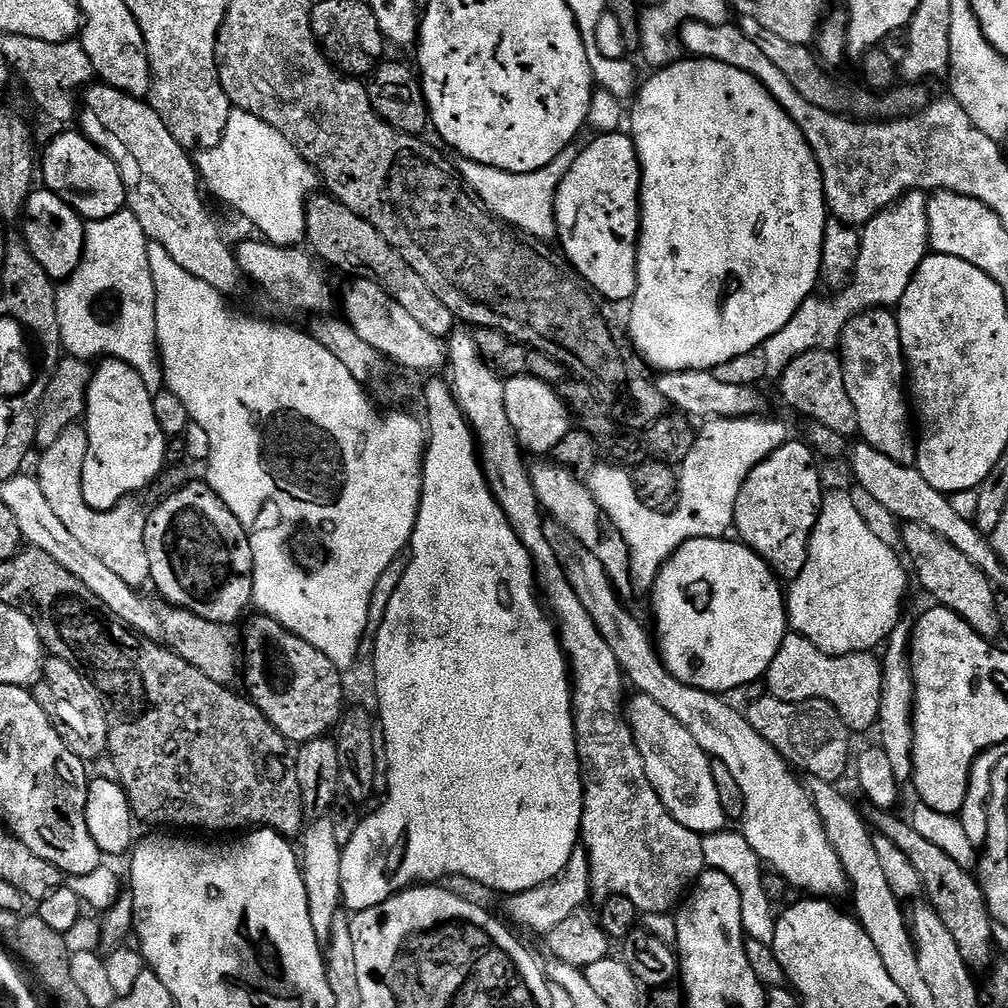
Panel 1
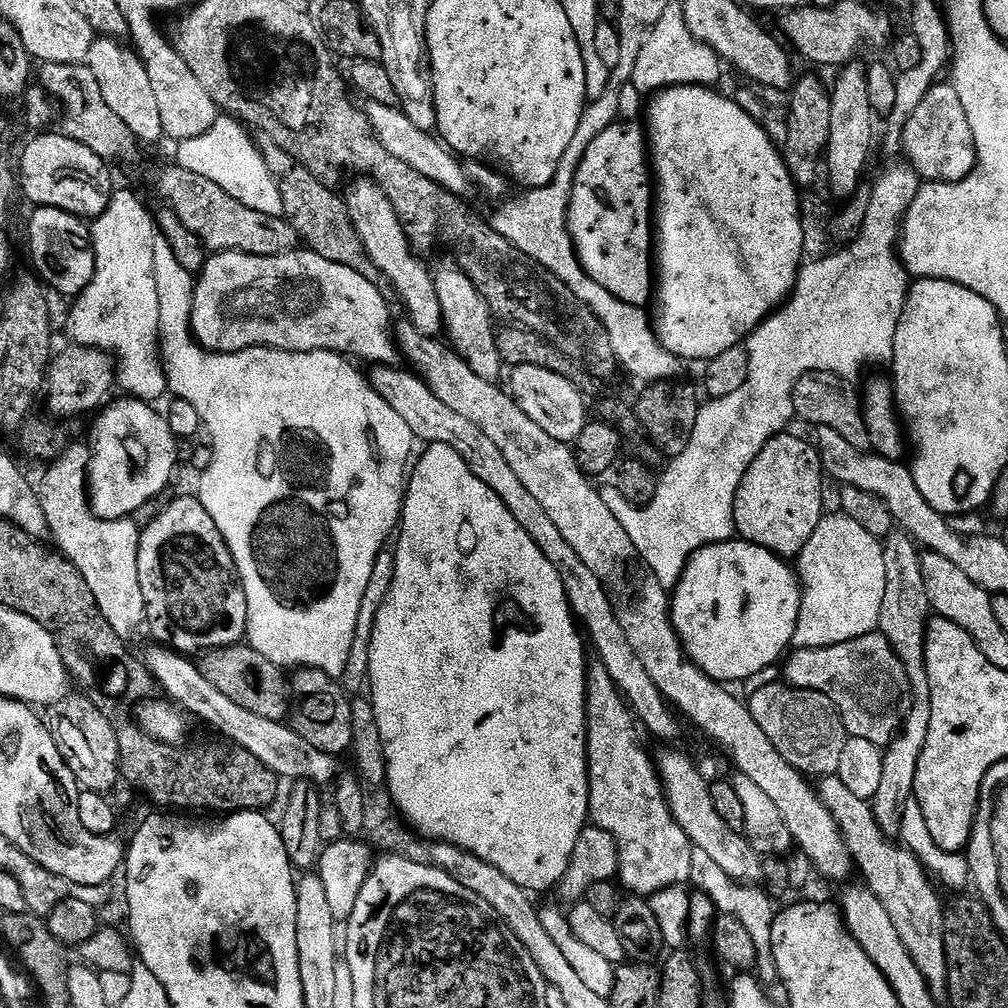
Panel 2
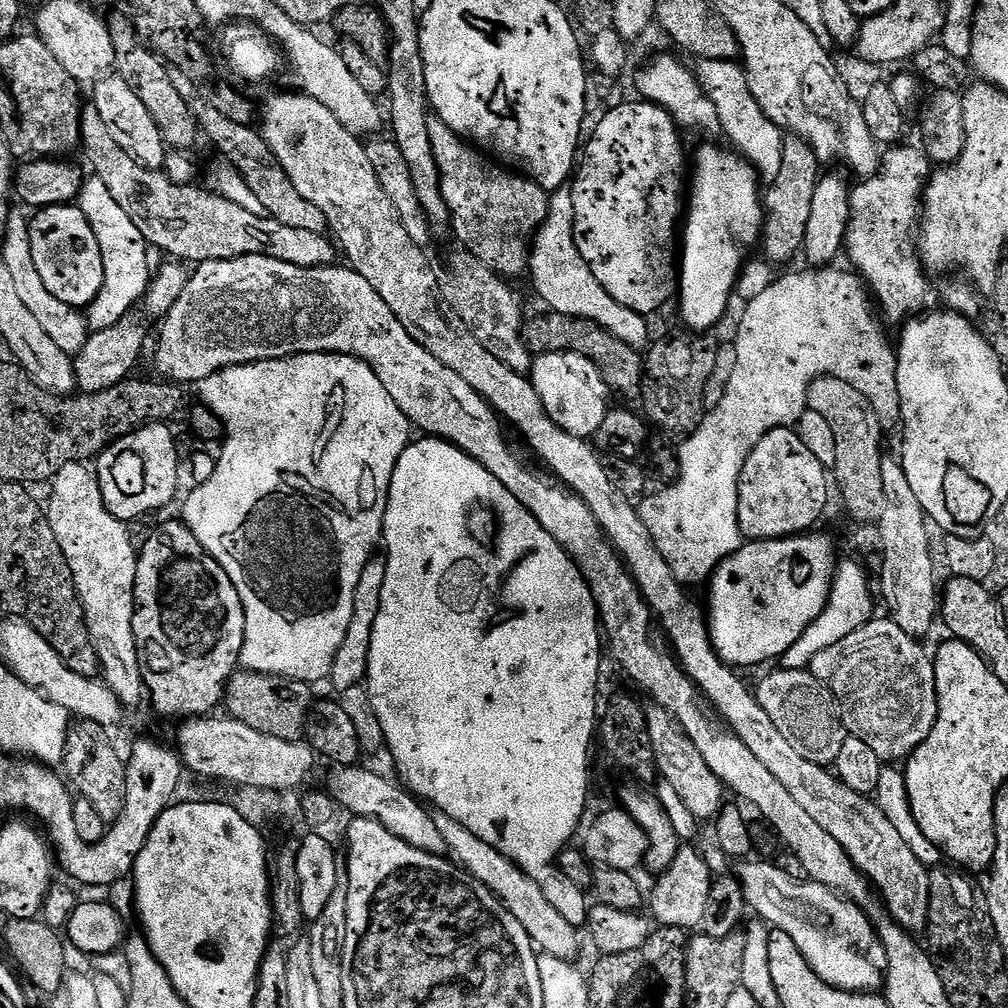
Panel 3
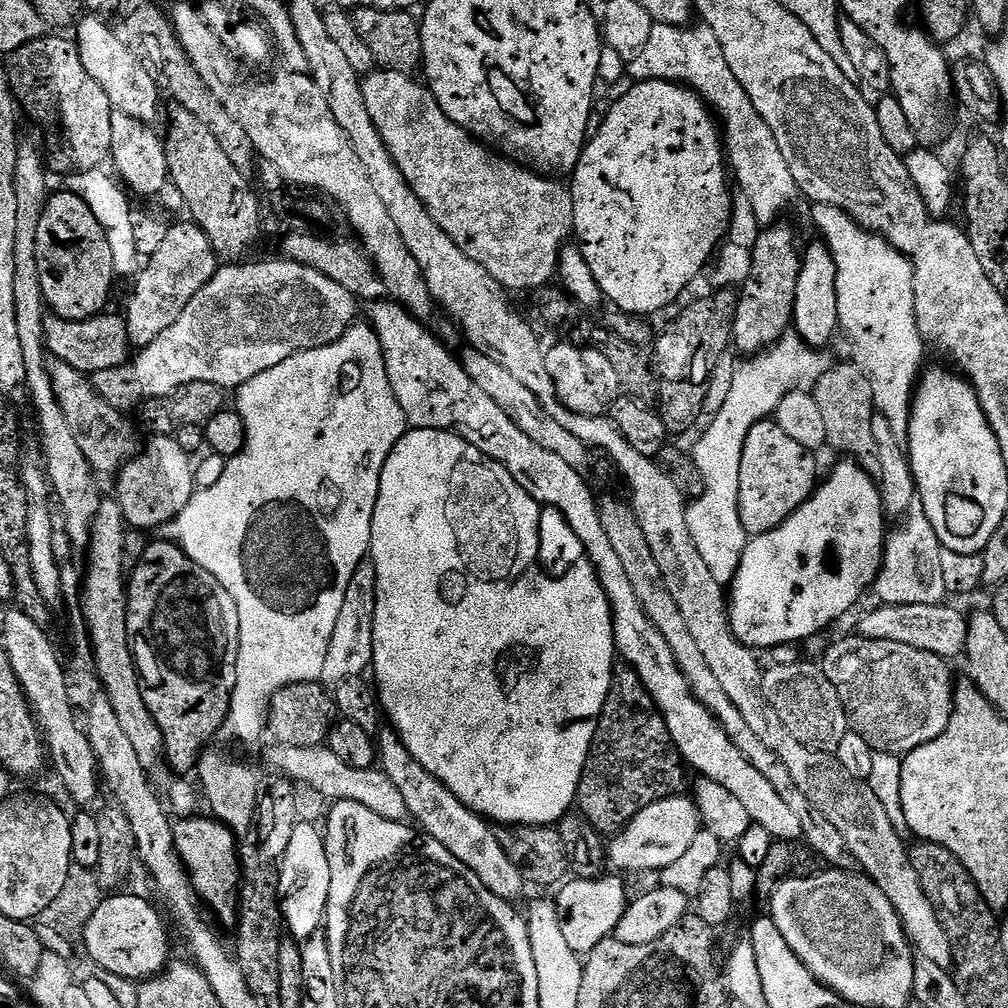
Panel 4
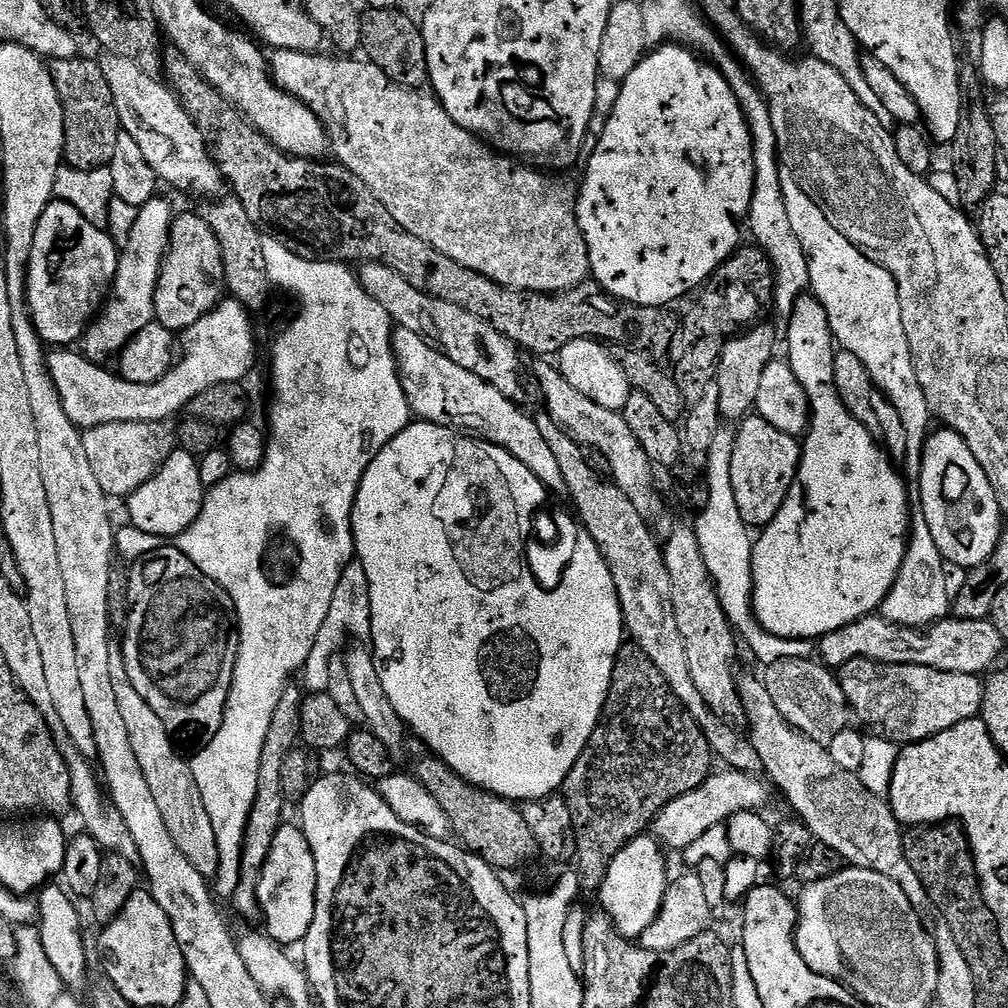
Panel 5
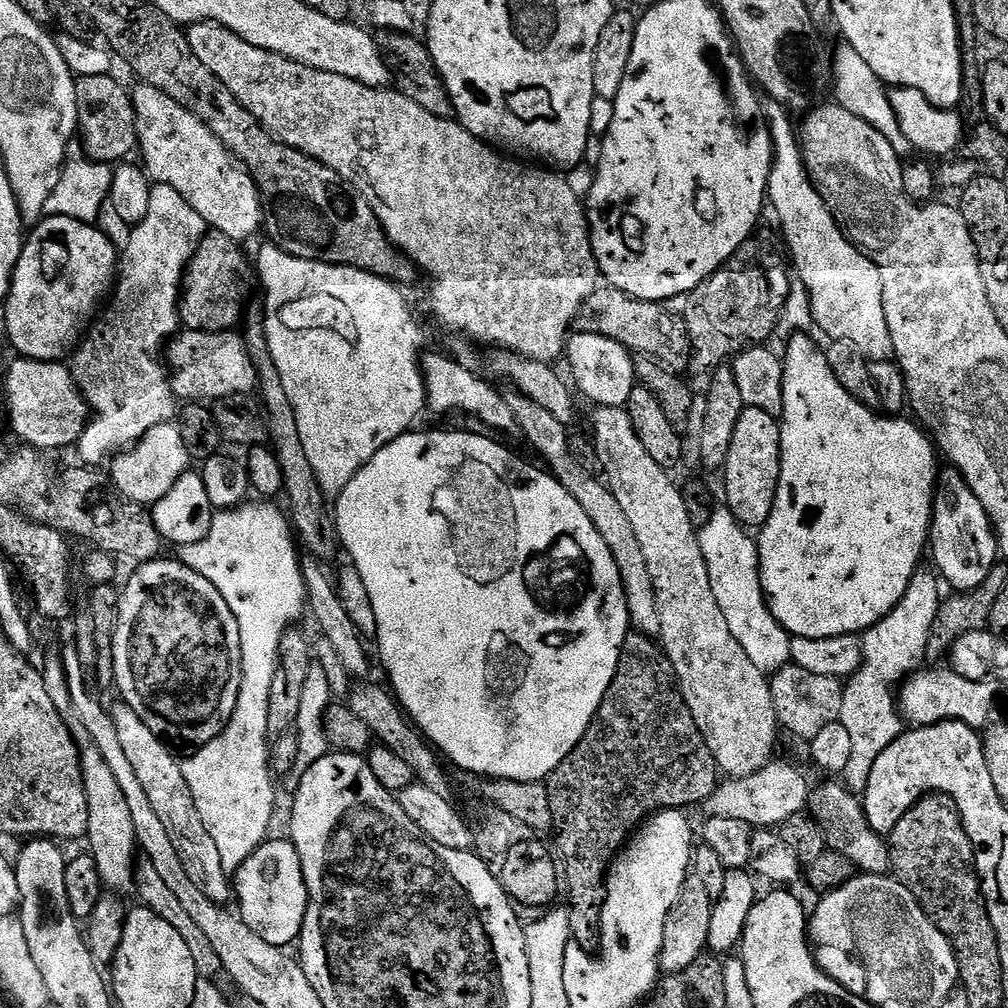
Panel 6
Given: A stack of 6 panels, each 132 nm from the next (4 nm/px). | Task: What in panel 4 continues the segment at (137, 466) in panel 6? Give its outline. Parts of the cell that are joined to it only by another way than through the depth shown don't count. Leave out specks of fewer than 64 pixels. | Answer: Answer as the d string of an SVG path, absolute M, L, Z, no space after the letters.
M55 358L49 359L47 366L50 382L54 386L54 398L58 398L58 406L62 406L66 423L78 441L78 450L82 450L93 473L119 473L129 457L137 451L132 441L132 424L124 417L125 413L103 400L96 393L95 383L85 373L74 370L74 366L66 366L66 362Z

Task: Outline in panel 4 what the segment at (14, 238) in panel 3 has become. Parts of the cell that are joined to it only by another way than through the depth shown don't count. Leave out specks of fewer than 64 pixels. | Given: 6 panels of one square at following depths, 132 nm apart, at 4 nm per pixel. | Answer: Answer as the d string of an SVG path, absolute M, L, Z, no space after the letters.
M55 314L44 317L44 346L55 359L74 366L74 370L85 374L95 374L102 370L114 370L128 363L130 341L119 315L101 314L91 320L62 320Z

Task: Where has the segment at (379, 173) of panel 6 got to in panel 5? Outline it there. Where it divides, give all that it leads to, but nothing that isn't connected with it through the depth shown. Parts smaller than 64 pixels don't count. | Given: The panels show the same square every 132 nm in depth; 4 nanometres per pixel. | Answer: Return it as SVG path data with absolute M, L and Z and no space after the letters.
M277 48L271 55L270 75L281 90L289 92L291 96L301 100L317 114L323 113L323 108L332 108L336 104L336 116L340 119L340 129L334 132L335 159L353 172L359 180L366 182L366 186L372 191L374 198L378 198L378 202L382 202L382 206L386 206L386 210L390 210L390 218L394 218L394 222L398 222L398 226L402 226L402 230L410 230L410 234L414 234L414 238L422 238L422 242L434 246L434 250L446 254L446 258L454 258L454 262L458 262L502 286L517 288L519 292L547 292L549 294L569 292L589 279L588 247L576 217L578 192L573 185L571 188L566 181L555 180L552 177L555 175L549 174L547 171L537 170L527 163L493 150L483 140L473 136L462 126L458 126L458 122L454 122L454 118L450 118L450 114L446 114L446 110L435 95L425 94L414 88L404 88L401 84L394 83L390 78L386 78L382 69L374 66L367 58L337 58L335 55L332 57L328 56L329 54L295 52L285 48Z

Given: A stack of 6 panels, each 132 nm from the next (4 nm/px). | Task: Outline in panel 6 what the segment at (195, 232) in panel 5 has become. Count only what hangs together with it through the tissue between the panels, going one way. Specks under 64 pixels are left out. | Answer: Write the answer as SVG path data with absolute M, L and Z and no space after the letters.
M212 230L205 236L204 241L198 246L194 258L188 264L188 270L184 274L184 283L180 289L180 323L189 332L231 332L241 323L242 317L246 312L246 303L244 304L244 295L248 292L248 268L250 272L250 260L244 257L244 252L237 241L232 240L226 234Z

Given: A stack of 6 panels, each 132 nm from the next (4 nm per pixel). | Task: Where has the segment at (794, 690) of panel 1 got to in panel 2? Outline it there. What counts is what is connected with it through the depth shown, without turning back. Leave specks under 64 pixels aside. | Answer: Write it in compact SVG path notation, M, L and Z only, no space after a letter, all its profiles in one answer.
M879 631L866 634L862 638L854 638L850 642L835 644L829 648L802 648L793 651L787 660L788 665L784 668L785 674L788 675L785 676L787 683L793 688L822 694L830 702L834 702L849 736L866 738L866 742L874 742L874 746L883 749L888 748L892 740L897 737L902 721L912 709L912 687L898 654L890 646L888 639L881 636Z

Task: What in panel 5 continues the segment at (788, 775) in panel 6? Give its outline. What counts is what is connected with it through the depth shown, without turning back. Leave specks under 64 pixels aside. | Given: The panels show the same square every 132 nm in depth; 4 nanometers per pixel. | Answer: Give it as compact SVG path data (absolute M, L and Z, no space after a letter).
M731 770L720 771L709 776L705 784L698 786L698 790L682 794L682 798L674 798L674 802L670 802L658 813L650 832L665 849L686 849L706 833L706 830L724 824L734 814L763 809L763 804L768 800L769 785L759 775Z

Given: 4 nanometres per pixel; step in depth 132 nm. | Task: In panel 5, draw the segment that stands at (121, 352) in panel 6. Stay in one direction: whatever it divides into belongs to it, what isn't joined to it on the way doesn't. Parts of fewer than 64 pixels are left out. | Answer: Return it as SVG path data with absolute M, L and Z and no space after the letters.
M163 198L146 202L135 213L136 221L128 232L128 241L122 244L116 280L112 283L111 293L98 315L88 326L82 337L83 355L94 364L103 365L126 347L146 326L154 322L154 294L158 286L158 274L168 252L172 234L174 211Z

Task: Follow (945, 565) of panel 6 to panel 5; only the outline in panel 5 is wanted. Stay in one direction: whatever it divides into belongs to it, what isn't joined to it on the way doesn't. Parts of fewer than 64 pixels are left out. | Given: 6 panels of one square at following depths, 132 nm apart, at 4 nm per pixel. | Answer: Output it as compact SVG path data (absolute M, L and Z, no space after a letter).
M941 427L939 431L933 431L924 444L918 506L926 514L926 526L930 526L930 534L934 537L934 542L945 561L949 565L957 564L958 567L964 568L963 570L971 570L986 562L986 558L994 554L996 544L1000 541L1000 503L986 470L982 470L978 458L970 454L970 446L966 446L964 439L950 428Z

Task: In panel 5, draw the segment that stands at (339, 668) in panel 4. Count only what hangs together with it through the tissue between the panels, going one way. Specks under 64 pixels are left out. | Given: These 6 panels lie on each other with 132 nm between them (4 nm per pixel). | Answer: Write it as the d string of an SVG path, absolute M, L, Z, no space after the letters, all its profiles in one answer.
M353 562L342 570L342 578L338 578L338 587L334 590L334 599L330 602L330 614L326 614L326 622L322 622L322 630L318 632L318 638L310 652L310 658L304 664L302 677L308 683L307 691L327 692L330 686L330 664L335 656L341 655L345 651L348 639L353 636L353 641L368 642L372 639L372 611L370 610L370 578L366 578L366 570L359 564Z

